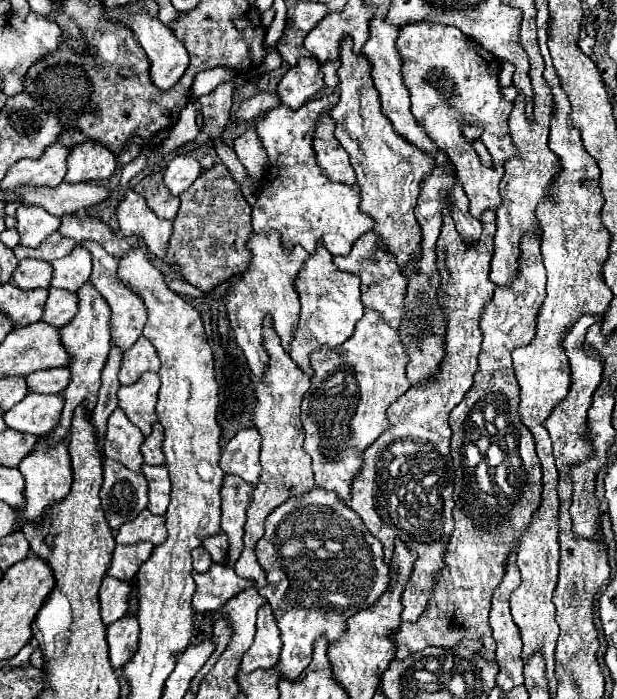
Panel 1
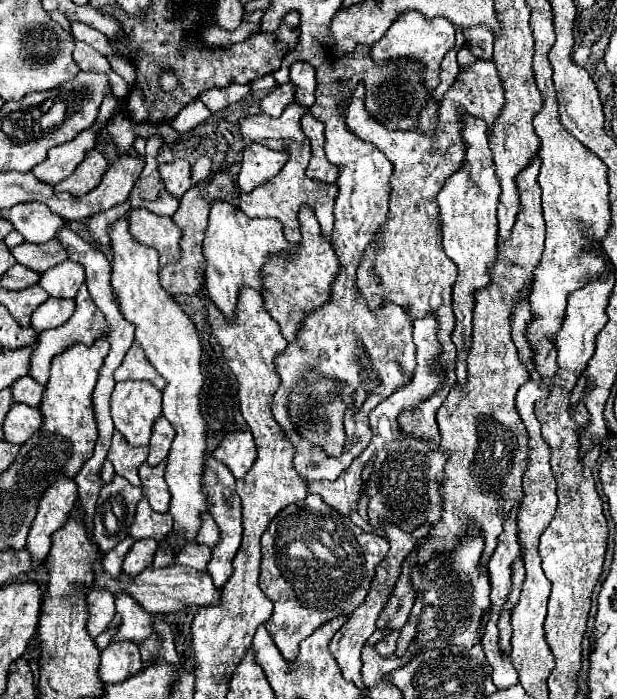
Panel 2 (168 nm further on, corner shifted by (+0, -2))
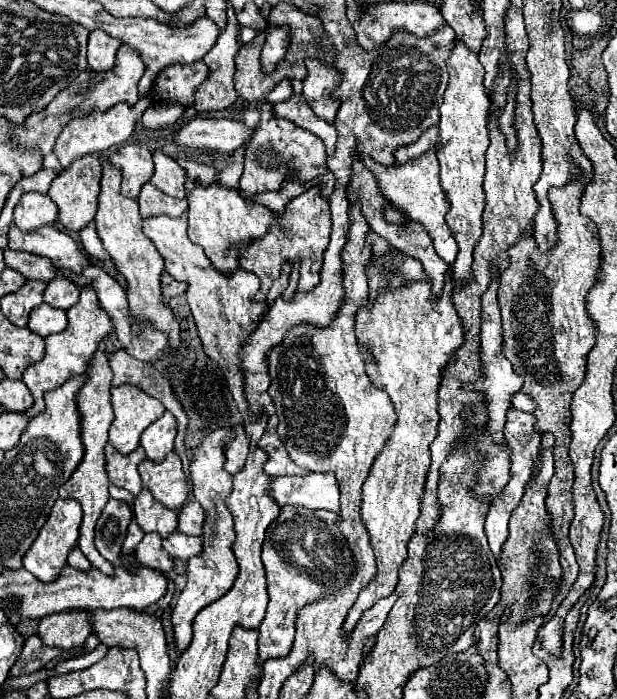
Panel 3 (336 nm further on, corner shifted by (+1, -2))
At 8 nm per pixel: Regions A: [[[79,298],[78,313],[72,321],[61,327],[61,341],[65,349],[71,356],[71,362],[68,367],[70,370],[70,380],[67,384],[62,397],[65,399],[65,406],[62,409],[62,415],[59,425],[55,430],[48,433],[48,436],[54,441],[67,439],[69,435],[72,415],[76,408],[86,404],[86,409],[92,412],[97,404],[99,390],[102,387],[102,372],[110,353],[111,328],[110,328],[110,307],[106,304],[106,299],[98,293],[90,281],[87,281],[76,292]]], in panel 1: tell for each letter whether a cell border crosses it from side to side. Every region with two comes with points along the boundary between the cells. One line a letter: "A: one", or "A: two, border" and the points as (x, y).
A: one

